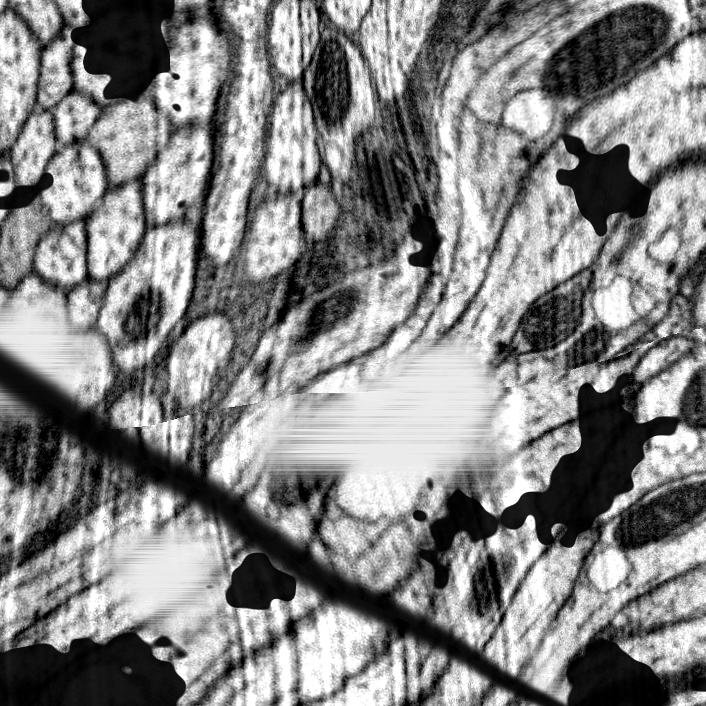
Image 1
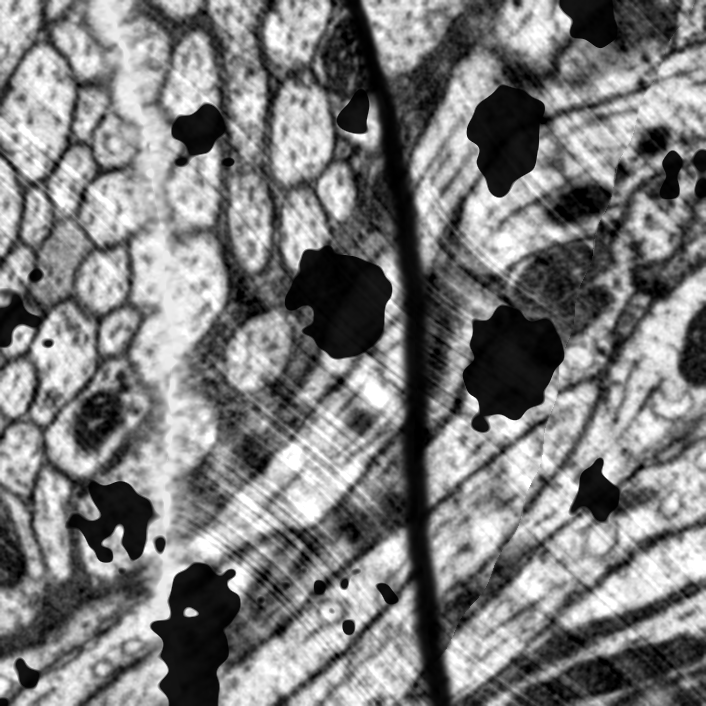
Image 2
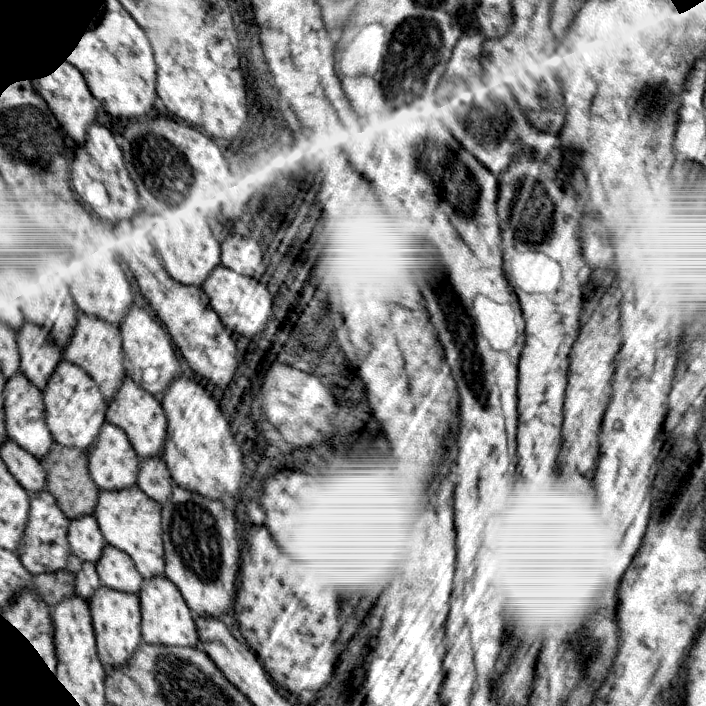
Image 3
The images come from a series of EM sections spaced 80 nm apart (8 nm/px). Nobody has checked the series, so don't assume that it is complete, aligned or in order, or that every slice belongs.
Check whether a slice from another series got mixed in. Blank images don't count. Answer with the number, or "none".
none

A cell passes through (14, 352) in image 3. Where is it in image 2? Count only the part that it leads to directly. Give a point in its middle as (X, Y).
(91, 105)

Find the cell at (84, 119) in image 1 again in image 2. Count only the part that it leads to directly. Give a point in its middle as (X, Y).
(114, 141)

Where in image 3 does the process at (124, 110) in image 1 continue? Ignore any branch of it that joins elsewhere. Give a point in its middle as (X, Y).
(96, 347)

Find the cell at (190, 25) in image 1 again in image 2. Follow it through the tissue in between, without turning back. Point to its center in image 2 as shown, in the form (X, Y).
(190, 96)

